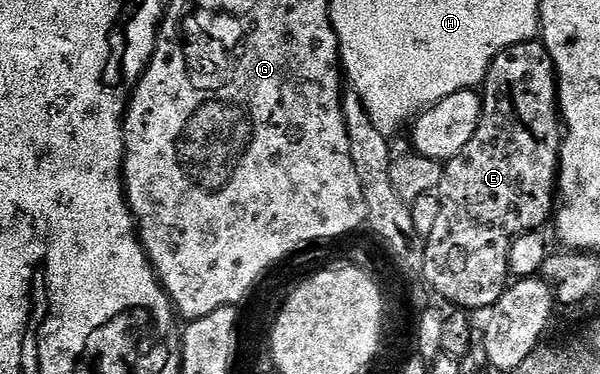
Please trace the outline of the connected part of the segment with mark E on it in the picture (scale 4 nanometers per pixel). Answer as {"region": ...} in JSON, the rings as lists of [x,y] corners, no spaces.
{"region":[[[525,41],[523,43],[515,43],[512,47],[505,47],[503,51],[499,51],[496,54],[495,59],[492,61],[491,67],[488,69],[488,74],[486,76],[487,82],[490,84],[492,82],[492,87],[496,90],[496,104],[493,107],[490,107],[490,110],[483,116],[482,122],[479,127],[476,128],[476,132],[474,133],[474,137],[470,142],[468,142],[468,146],[464,148],[462,154],[454,159],[447,160],[446,163],[446,170],[444,173],[444,181],[442,184],[442,198],[440,200],[440,204],[442,205],[442,213],[438,217],[438,223],[434,226],[433,235],[430,236],[426,240],[426,258],[423,260],[422,268],[424,272],[424,278],[426,280],[427,285],[429,284],[431,290],[442,296],[448,298],[450,302],[454,303],[457,308],[463,309],[465,312],[474,313],[474,311],[484,311],[487,309],[495,308],[496,304],[499,303],[500,298],[504,296],[504,292],[508,290],[510,286],[510,272],[508,267],[508,254],[511,252],[511,247],[513,240],[519,238],[520,235],[524,235],[528,232],[543,228],[545,224],[544,222],[551,220],[554,215],[554,206],[552,207],[552,195],[554,199],[554,192],[557,190],[558,187],[558,151],[557,148],[554,146],[551,147],[550,144],[547,143],[544,139],[539,139],[536,135],[544,135],[548,131],[548,127],[552,127],[555,123],[558,123],[558,76],[556,74],[556,66],[552,63],[552,57],[548,50],[544,47],[543,42],[540,41]]]}

